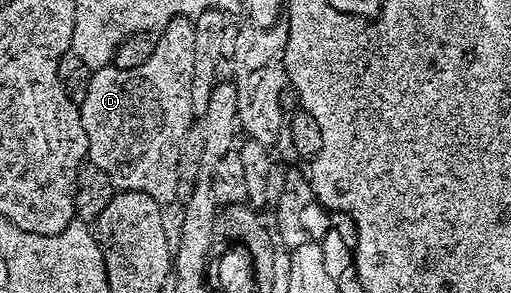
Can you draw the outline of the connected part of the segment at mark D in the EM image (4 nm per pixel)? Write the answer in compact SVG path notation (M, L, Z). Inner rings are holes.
M178 18L169 21L156 37L156 41L151 58L147 58L143 66L131 70L119 70L112 66L96 69L89 77L87 94L79 102L79 107L83 130L87 130L88 163L103 170L114 189L145 192L158 202L166 202L165 200L175 199L177 190L179 191L176 172L179 152L181 145L190 135L189 127L195 124L191 110L191 78L195 75L193 20Z

